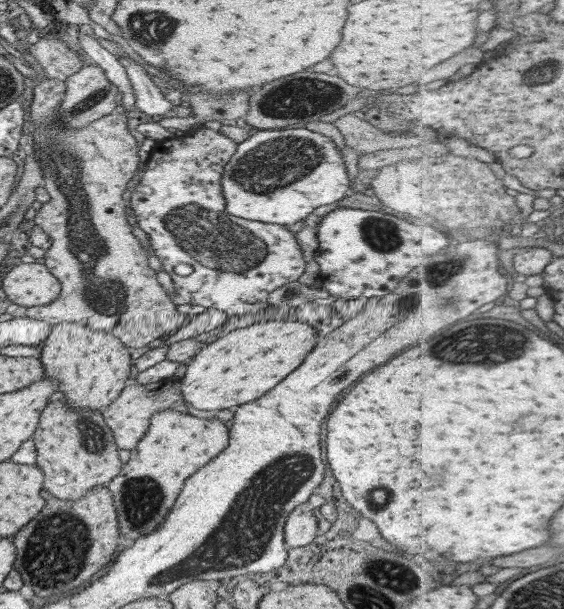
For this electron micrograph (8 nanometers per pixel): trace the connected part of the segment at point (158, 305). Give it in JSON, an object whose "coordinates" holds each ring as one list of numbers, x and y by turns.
{"coordinates":[[58,32,39,38,34,44,25,43,23,47,23,52,33,56,45,74,45,78,33,87,33,100,29,106,33,130,28,135,33,139,31,150,35,151,38,164,42,167,43,187,49,200,35,210,32,219,40,231,49,236,50,246,42,257,43,264,60,284,59,294,53,302,26,309,25,317,50,325,59,322,81,323,93,332,113,334,132,353,143,351,155,338,175,334,178,328,183,327,183,322,182,316,175,310,177,303,169,299,155,280,156,272,149,268,144,251,126,221,121,194,138,166,138,147,126,128,127,118,123,110,117,109,77,131,59,125,54,120,56,107,65,93,65,79,83,66,79,52,71,50,60,39]]}

